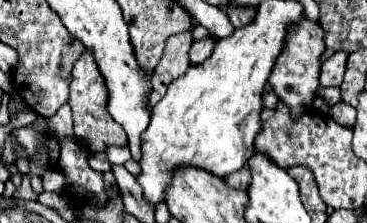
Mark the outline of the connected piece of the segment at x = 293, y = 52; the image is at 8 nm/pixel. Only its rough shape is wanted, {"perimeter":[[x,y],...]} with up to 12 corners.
{"perimeter":[[291,25],[269,85],[293,117],[319,87],[325,31]]}

